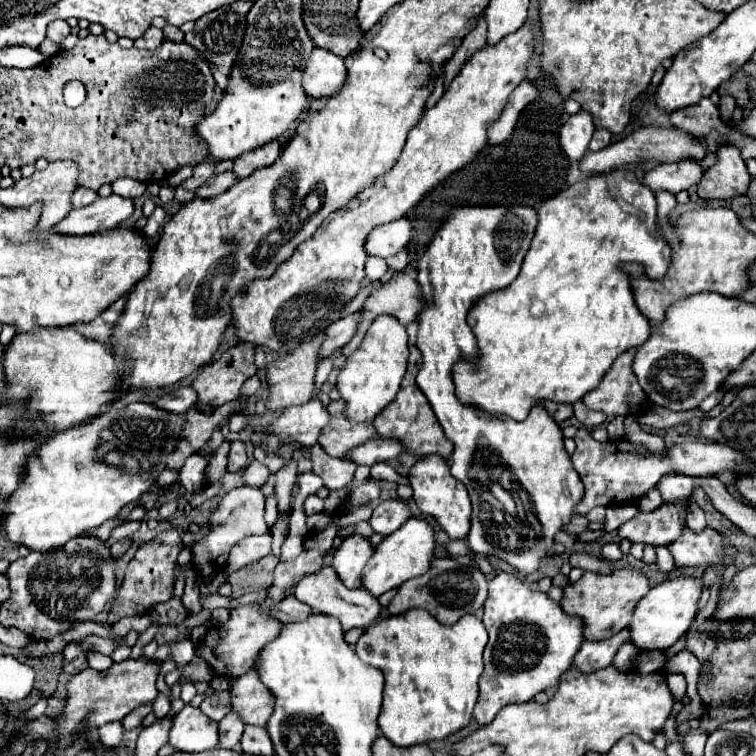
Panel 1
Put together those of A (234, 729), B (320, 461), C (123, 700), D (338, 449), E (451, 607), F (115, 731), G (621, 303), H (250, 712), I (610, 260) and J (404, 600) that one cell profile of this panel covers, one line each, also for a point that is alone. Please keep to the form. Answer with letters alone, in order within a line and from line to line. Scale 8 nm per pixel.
A
B
C
D
E J
F
G I
H

